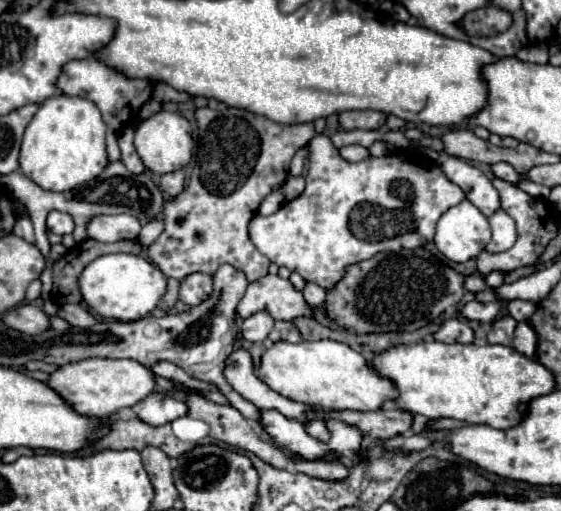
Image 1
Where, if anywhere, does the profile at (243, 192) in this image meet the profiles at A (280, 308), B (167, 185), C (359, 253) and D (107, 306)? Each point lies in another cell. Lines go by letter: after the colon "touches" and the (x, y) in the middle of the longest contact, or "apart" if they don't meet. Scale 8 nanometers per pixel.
A: touches (258, 278)
B: touches (183, 189)
C: touches (252, 241)
D: touches (156, 265)

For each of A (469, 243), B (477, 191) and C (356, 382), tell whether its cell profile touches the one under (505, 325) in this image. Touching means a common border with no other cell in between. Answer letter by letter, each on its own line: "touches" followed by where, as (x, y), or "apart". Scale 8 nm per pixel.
A: apart
B: apart
C: apart

